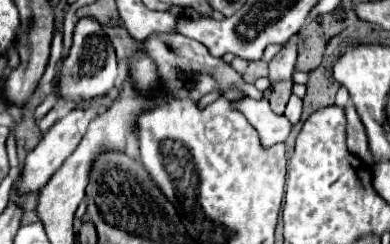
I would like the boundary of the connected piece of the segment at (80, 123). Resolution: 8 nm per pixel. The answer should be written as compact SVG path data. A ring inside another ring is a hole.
M76 107L72 111L68 111L68 115L60 121L56 121L42 137L42 141L36 145L36 149L26 157L26 165L24 165L24 171L22 171L22 177L18 181L18 191L24 193L24 191L38 191L46 185L46 181L60 169L60 165L74 153L76 145L82 141L84 133L86 133L86 127L88 127L88 121L84 119L86 117L86 109L82 107Z

